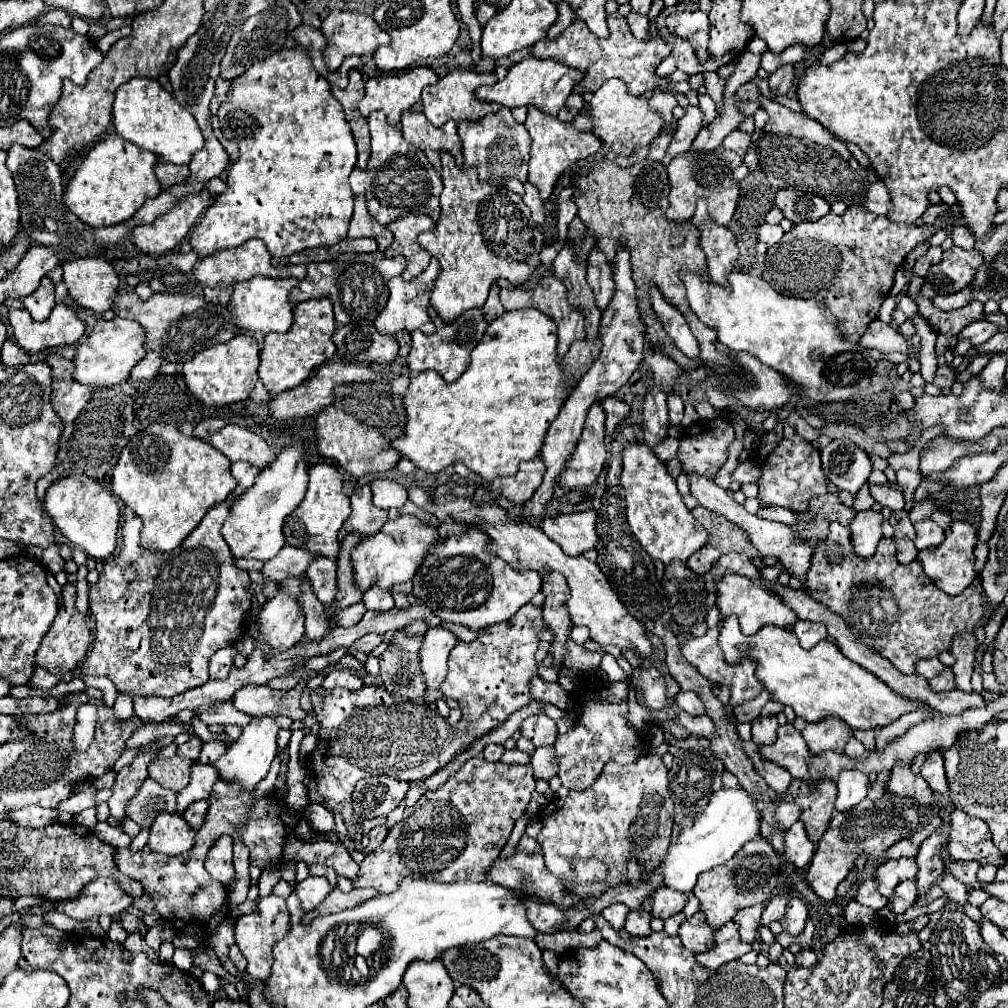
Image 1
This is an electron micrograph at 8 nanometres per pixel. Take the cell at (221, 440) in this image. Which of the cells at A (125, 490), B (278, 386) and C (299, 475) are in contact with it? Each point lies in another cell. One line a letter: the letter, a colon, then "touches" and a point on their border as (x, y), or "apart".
A: touches (218, 449)
B: apart
C: touches (269, 463)

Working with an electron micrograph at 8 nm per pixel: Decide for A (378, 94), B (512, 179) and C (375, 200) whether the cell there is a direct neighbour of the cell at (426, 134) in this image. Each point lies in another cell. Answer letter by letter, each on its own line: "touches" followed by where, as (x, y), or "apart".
A: touches (401, 115)
B: touches (461, 144)
C: touches (419, 148)

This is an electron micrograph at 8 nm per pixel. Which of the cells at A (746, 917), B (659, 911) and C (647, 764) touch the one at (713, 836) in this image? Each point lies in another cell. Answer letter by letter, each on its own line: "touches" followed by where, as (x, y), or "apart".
A: apart
B: touches (674, 889)
C: touches (663, 857)

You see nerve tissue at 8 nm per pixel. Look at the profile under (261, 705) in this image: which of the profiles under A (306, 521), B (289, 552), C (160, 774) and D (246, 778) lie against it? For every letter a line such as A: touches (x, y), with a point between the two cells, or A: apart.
A: apart
B: apart
C: apart
D: touches (265, 715)

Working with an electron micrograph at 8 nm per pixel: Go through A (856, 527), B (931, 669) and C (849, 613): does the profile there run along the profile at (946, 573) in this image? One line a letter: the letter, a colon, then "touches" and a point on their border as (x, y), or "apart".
A: apart
B: apart
C: touches (936, 585)

